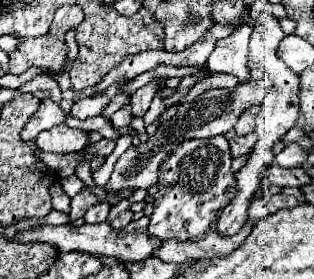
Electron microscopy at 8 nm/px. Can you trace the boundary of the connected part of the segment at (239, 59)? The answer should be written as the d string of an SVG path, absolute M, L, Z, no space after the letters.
M248 22L240 24L230 36L216 42L206 68L212 72L226 72L238 76L240 82L248 82L248 40L252 34L252 26Z

